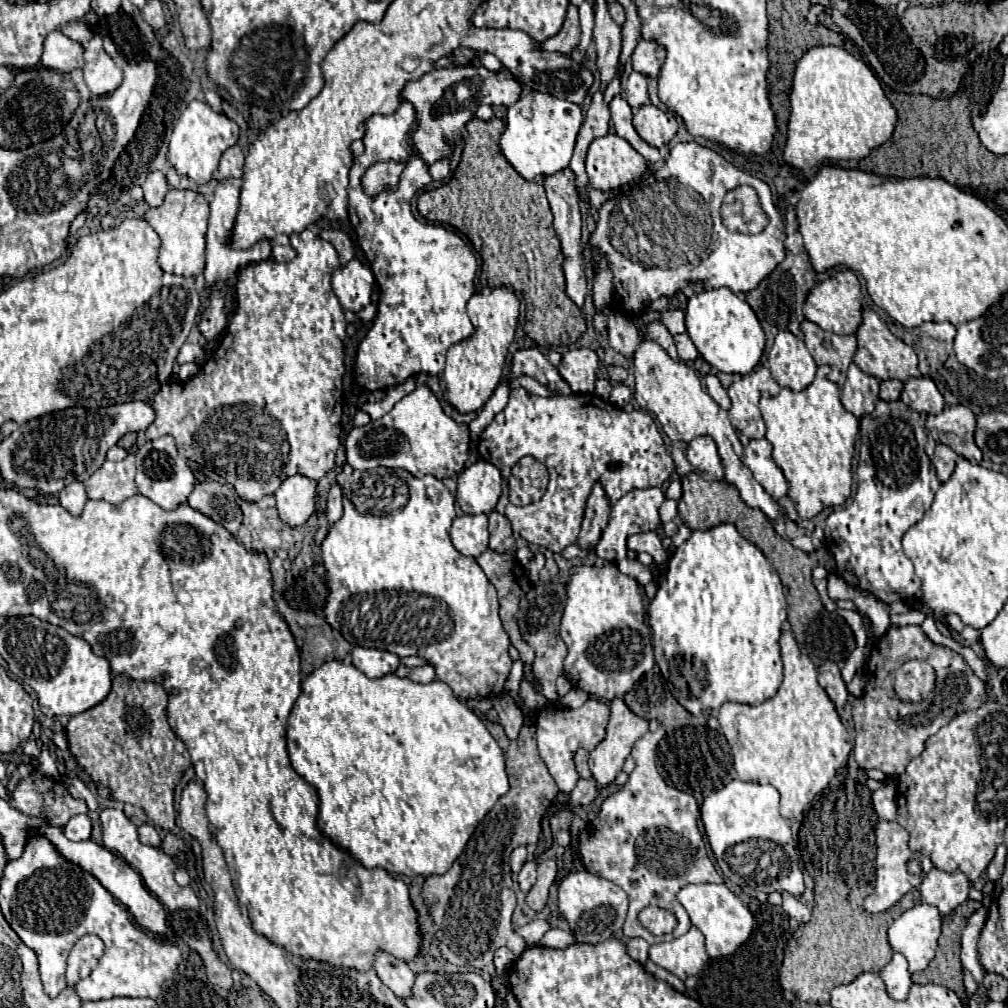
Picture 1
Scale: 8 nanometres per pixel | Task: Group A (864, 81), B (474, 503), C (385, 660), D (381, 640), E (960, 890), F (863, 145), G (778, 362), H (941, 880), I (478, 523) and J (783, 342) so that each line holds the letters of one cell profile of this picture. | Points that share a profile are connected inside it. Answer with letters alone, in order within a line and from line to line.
A F
B
C
D
E H
G J
I

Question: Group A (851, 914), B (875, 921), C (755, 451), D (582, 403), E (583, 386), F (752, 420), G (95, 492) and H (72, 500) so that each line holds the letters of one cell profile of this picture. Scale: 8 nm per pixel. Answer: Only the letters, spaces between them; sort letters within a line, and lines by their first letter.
A B
C
D
E
F
G
H

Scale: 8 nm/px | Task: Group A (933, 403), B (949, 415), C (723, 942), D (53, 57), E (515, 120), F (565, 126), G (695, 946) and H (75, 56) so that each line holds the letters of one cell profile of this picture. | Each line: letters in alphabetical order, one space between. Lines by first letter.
A
B
C
D H
E F
G

